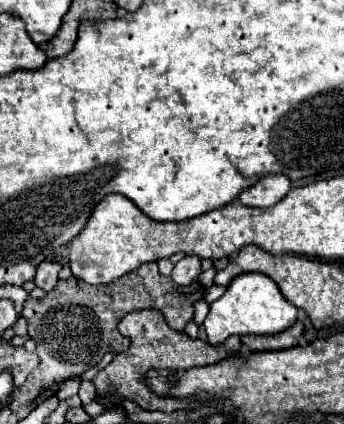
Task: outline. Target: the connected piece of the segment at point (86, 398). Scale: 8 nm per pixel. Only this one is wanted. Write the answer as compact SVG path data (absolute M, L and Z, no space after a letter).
M81 380L81 386L79 386L79 398L81 398L81 402L89 404L89 402L93 402L95 396L97 396L95 384L91 380Z

